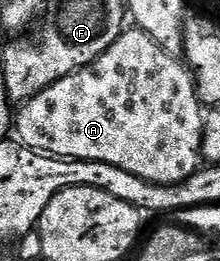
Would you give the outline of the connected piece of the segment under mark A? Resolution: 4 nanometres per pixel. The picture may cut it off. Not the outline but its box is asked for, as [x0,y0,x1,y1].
[16,28,204,186]

